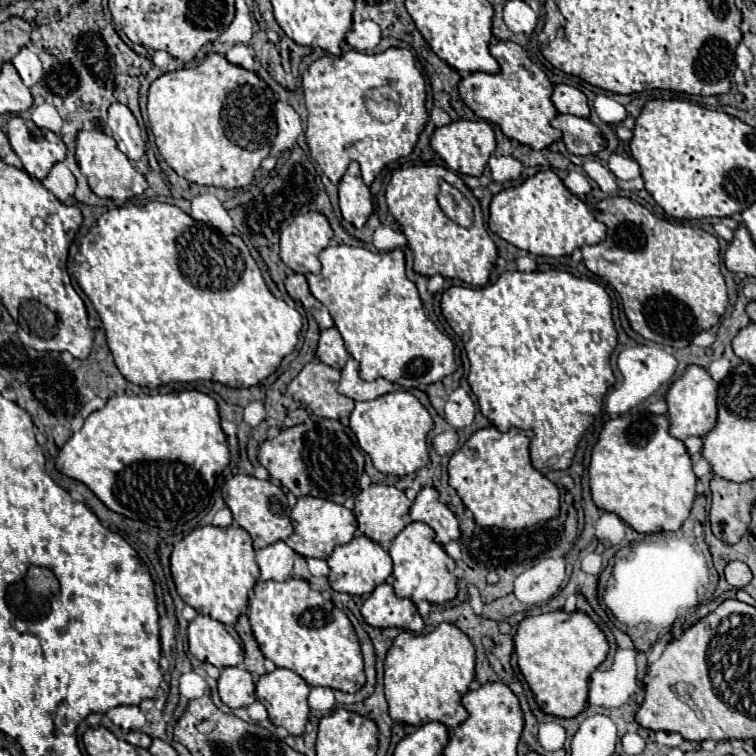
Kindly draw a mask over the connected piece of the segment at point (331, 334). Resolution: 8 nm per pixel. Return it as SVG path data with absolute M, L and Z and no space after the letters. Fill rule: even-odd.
M335 327L331 329L325 329L321 331L321 339L319 339L319 347L317 347L317 357L333 367L333 369L343 369L345 361L349 359L349 353L345 351L345 345L343 345L343 339L339 335L339 331Z

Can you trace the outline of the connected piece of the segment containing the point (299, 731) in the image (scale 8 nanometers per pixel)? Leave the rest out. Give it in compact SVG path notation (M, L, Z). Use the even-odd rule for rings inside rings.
M275 669L273 673L265 673L255 685L257 699L265 705L269 721L285 727L297 737L305 733L309 717L309 691L311 687L291 669Z

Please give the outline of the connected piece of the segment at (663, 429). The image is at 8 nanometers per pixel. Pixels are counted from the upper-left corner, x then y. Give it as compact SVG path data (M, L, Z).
M627 413L605 423L591 453L589 487L601 511L615 513L637 533L677 531L689 517L697 477L683 441L669 435L663 415Z

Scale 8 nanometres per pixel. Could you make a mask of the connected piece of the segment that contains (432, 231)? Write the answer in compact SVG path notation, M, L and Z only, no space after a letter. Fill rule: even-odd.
M413 165L407 169L399 169L393 173L387 185L387 205L409 241L409 247L415 255L413 269L419 275L425 275L425 277L441 275L449 279L459 279L475 287L481 287L489 281L489 273L497 261L497 247L493 239L489 237L489 233L485 231L479 201L473 197L471 189L457 177L457 173L439 165ZM439 181L449 181L453 187L459 187L459 191L465 191L465 197L471 201L473 215L475 215L473 225L469 229L453 223L441 211L435 199L439 191Z

